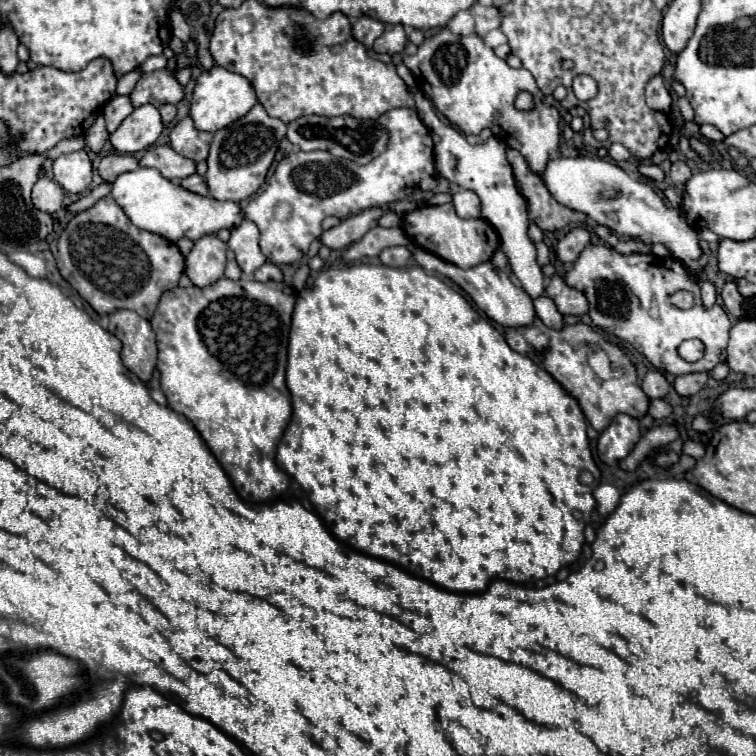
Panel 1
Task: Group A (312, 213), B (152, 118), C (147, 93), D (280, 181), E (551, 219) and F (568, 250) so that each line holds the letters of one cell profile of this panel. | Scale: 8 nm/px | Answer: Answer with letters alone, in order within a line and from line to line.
A D
B
C
E
F

